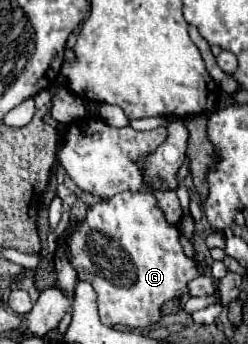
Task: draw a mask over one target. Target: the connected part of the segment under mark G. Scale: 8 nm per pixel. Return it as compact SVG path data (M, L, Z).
M117 193L101 203L89 205L85 219L79 223L75 233L71 233L67 247L71 249L69 261L77 271L77 277L89 281L97 293L97 309L101 323L107 327L123 325L123 327L149 327L161 321L161 307L169 299L185 295L189 289L189 281L203 273L203 267L183 253L179 243L179 227L169 225L165 215L161 213L157 199L151 193Z

